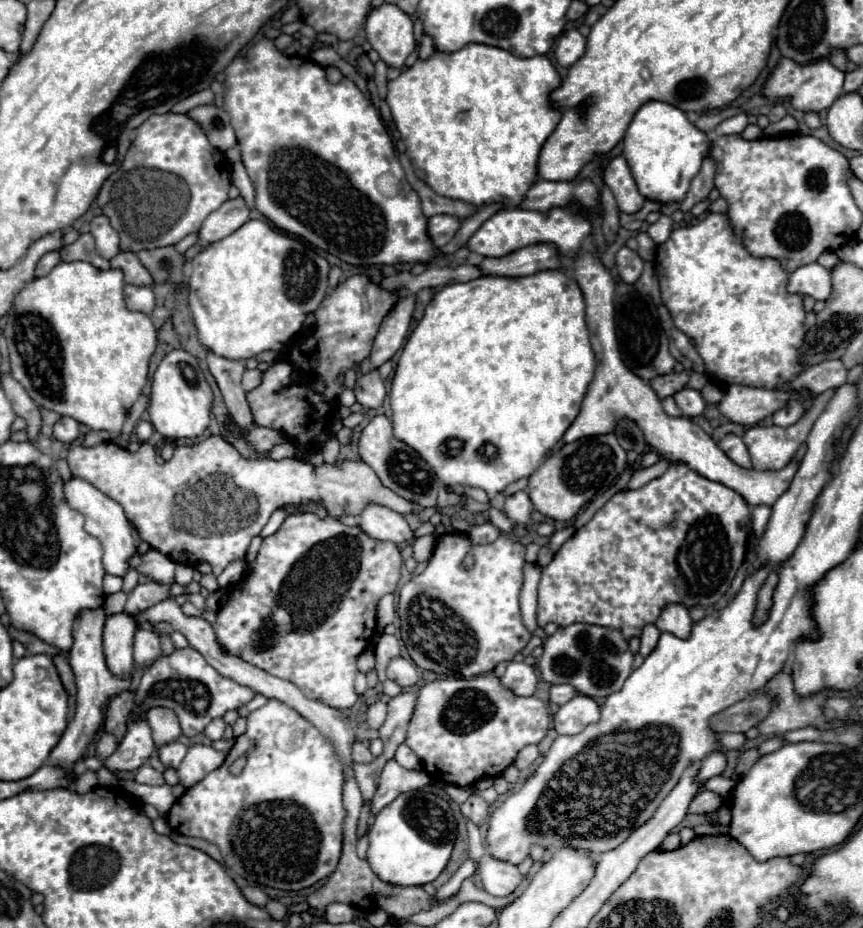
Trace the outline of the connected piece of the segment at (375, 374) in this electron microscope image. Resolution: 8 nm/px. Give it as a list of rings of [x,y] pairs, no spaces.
[[[371,370],[367,374],[361,374],[355,382],[355,398],[363,408],[379,408],[385,398],[385,384],[379,376],[379,370]]]

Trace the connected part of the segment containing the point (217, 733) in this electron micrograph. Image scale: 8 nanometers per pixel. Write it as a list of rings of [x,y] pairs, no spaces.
[[[215,718],[215,720],[211,720],[211,724],[205,728],[205,736],[209,736],[211,740],[221,740],[225,726],[227,726],[227,724],[225,724],[223,718]]]

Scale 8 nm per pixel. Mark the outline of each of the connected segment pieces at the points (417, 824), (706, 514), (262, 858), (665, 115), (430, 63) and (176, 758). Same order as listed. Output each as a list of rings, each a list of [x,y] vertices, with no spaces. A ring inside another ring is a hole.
[[[423,790],[399,794],[377,814],[369,830],[367,862],[383,882],[395,886],[421,886],[433,882],[449,862],[455,830],[453,812],[441,796]]]
[[[671,464],[667,468],[667,472],[655,480],[651,480],[649,484],[645,484],[639,490],[623,490],[617,492],[583,528],[579,528],[553,556],[551,564],[547,568],[543,568],[541,572],[541,582],[539,582],[539,604],[537,604],[537,624],[543,628],[549,622],[555,622],[559,626],[569,626],[573,622],[583,622],[583,624],[597,624],[597,626],[607,626],[607,628],[617,628],[627,640],[633,636],[639,636],[645,624],[653,624],[659,618],[659,612],[663,608],[663,604],[669,602],[679,602],[689,606],[701,604],[703,608],[713,608],[727,592],[727,588],[731,586],[731,580],[737,572],[737,568],[741,566],[745,552],[747,552],[747,540],[749,534],[743,528],[743,520],[751,520],[751,506],[745,502],[745,498],[741,494],[737,494],[735,490],[707,480],[701,474],[689,470],[685,464]]]
[[[269,700],[247,716],[247,730],[235,740],[225,762],[173,804],[167,822],[179,834],[197,836],[215,844],[231,874],[239,874],[259,886],[287,892],[303,890],[327,878],[337,868],[343,844],[343,820],[347,816],[341,802],[343,770],[333,744],[309,720],[287,704]],[[239,756],[245,756],[247,764],[239,776],[231,776],[229,766]]]
[[[647,102],[637,110],[637,114],[633,116],[633,122],[629,124],[629,128],[625,132],[623,158],[627,160],[631,174],[637,182],[637,188],[645,198],[661,202],[661,204],[663,202],[681,202],[689,190],[691,180],[697,176],[703,156],[709,150],[709,146],[711,146],[709,138],[703,132],[699,132],[699,128],[695,128],[695,124],[691,124],[687,120],[683,110],[679,110],[667,102]]]
[[[467,44],[459,52],[453,52],[453,54],[435,52],[429,60],[417,60],[409,70],[401,72],[399,78],[395,78],[395,80],[391,80],[387,84],[387,104],[391,108],[393,120],[397,124],[397,130],[403,132],[403,144],[407,148],[407,156],[413,162],[415,174],[427,186],[431,186],[441,196],[447,196],[447,198],[453,198],[453,200],[471,202],[475,206],[483,206],[483,204],[493,204],[495,202],[495,204],[505,204],[507,208],[517,208],[517,206],[521,206],[521,202],[523,202],[525,194],[529,192],[529,188],[539,180],[537,158],[539,158],[541,146],[547,140],[547,136],[555,130],[557,122],[563,116],[563,110],[557,108],[551,102],[551,92],[557,90],[559,86],[561,86],[561,76],[553,68],[553,64],[549,62],[547,56],[519,58],[519,56],[513,56],[507,50],[501,50],[501,48],[491,48],[491,46],[485,46],[485,44]]]
[[[169,742],[157,748],[159,760],[165,764],[165,768],[177,768],[183,760],[183,756],[187,754],[187,746],[183,746],[181,742]]]

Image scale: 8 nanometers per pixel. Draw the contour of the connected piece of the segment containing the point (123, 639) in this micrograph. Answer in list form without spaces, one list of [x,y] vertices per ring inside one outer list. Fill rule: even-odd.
[[[121,612],[109,616],[103,630],[103,650],[105,662],[113,676],[129,678],[133,672],[133,634],[135,634],[135,620]]]

